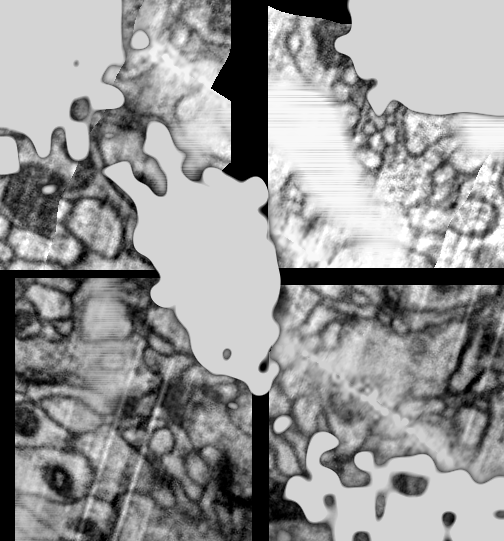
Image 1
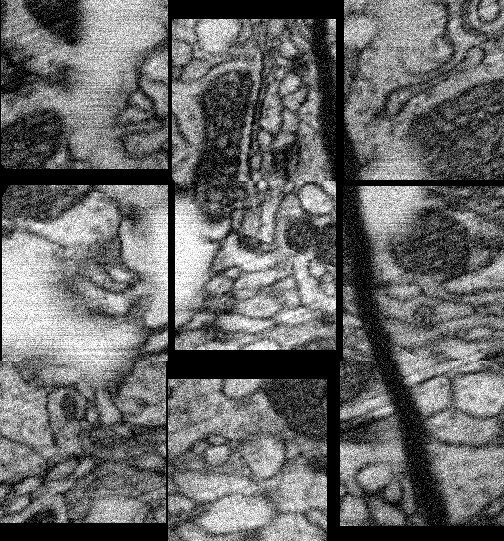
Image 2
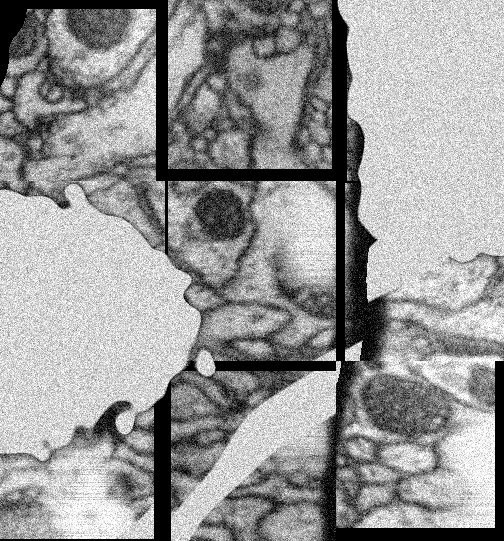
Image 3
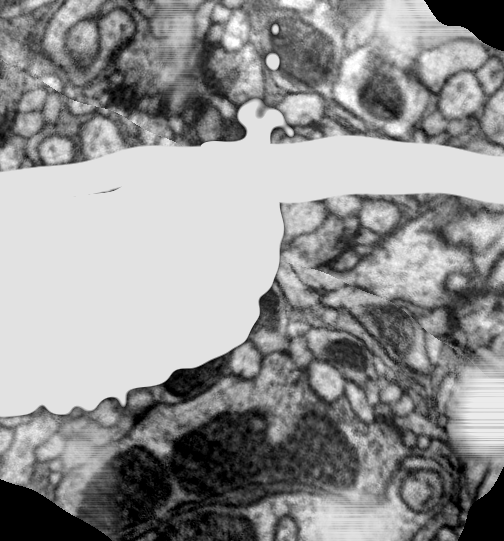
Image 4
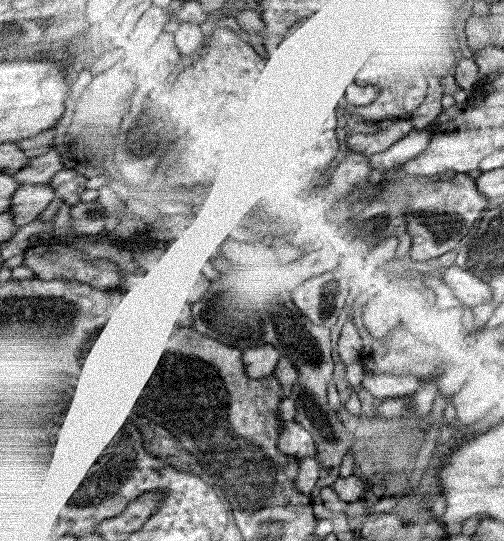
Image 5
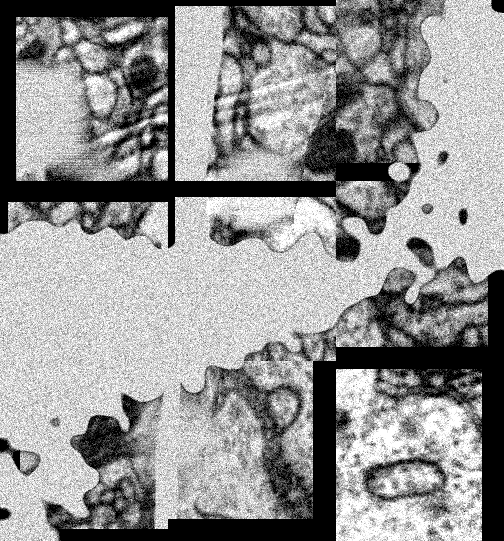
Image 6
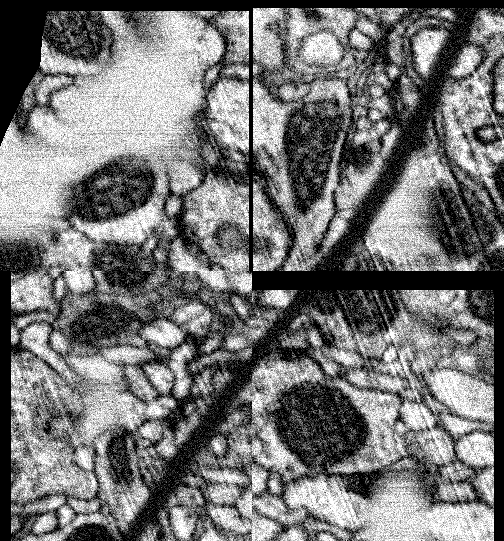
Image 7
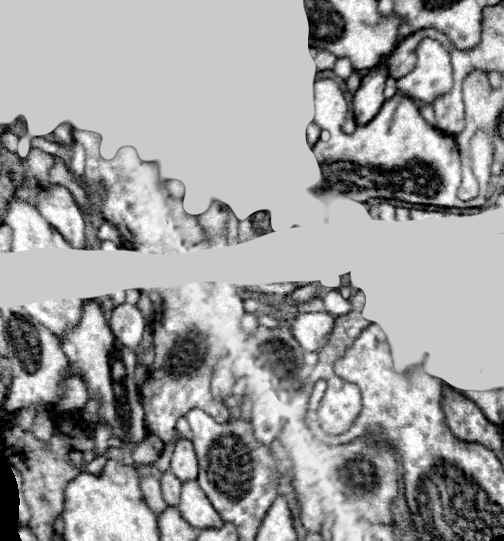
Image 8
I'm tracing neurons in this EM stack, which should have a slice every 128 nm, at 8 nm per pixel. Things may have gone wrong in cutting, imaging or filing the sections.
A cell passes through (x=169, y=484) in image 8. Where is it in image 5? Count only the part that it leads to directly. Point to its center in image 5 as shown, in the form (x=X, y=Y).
(x=40, y=169)

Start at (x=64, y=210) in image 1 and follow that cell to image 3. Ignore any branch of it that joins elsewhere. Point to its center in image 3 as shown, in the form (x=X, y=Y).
(x=407, y=456)

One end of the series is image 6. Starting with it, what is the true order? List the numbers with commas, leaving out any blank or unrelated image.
6, 3, 1, 8, 2, 7, 4, 5

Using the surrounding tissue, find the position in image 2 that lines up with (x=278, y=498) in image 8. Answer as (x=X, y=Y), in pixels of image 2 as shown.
(x=397, y=328)

